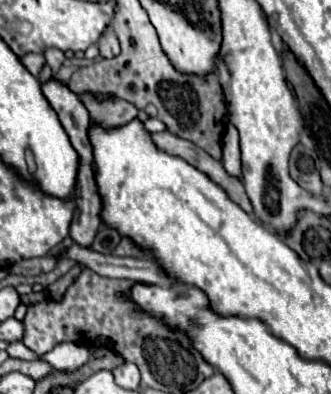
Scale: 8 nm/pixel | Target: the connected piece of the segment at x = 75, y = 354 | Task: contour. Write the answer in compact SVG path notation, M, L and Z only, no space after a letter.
M62 342L56 344L50 352L40 356L42 360L50 362L50 366L54 366L56 370L66 370L66 372L74 372L80 366L84 366L90 358L90 352L86 346L82 344L74 344L74 342Z

